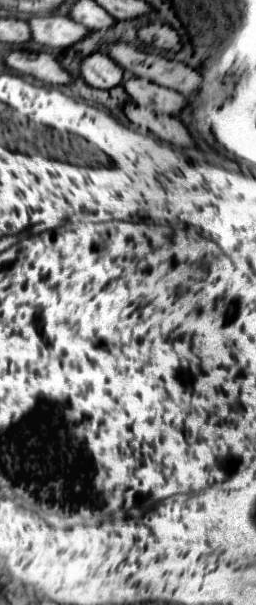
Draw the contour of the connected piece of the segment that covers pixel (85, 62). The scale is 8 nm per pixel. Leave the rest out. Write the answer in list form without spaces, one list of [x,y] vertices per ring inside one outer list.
[[[92,53],[80,59],[78,77],[90,85],[100,89],[112,89],[122,81],[122,69],[106,55]]]

